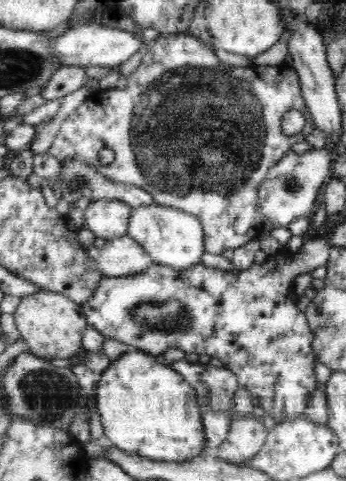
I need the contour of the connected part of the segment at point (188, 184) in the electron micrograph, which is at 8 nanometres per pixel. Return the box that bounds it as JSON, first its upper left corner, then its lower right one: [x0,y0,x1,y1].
[47,32,315,255]

